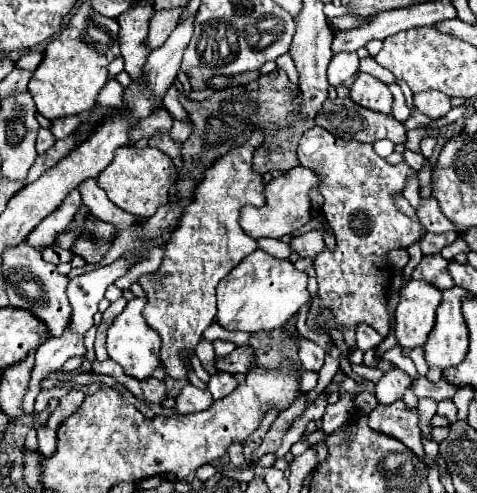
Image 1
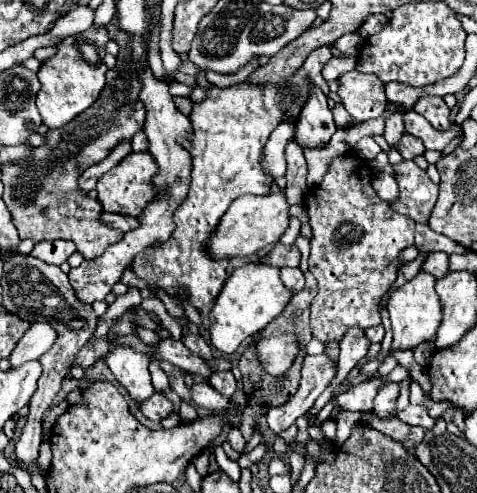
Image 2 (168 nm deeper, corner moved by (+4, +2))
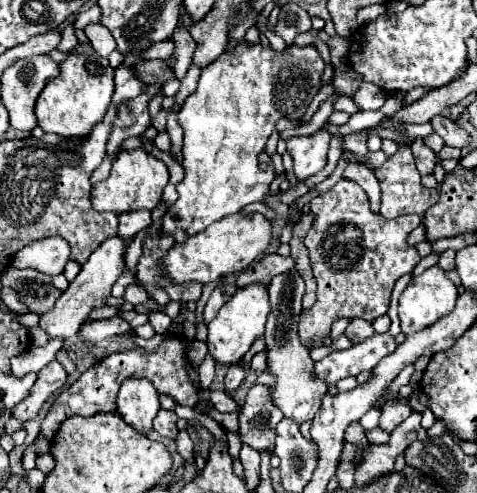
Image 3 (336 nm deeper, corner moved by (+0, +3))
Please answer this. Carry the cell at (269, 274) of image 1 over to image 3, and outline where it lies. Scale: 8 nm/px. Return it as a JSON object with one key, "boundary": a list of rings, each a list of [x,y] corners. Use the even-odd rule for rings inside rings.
{"boundary":[[[250,284],[238,288],[218,316],[208,324],[208,352],[222,364],[236,364],[248,352],[252,342],[264,334],[264,324],[270,314],[268,284]]]}

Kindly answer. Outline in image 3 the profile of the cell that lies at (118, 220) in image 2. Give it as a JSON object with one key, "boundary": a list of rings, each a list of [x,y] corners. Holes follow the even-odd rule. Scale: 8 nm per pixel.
{"boundary":[[[136,210],[136,212],[128,212],[128,214],[120,214],[118,236],[134,238],[140,230],[148,228],[150,224],[152,224],[152,218],[150,218],[148,210]]]}

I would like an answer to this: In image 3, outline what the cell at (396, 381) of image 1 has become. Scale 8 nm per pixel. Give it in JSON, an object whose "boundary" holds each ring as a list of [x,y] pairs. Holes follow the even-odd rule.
{"boundary":[[[398,400],[386,402],[386,404],[382,406],[380,428],[384,428],[386,432],[392,432],[410,412],[412,412],[412,408],[408,408],[406,404],[402,404],[402,402],[398,402]]]}

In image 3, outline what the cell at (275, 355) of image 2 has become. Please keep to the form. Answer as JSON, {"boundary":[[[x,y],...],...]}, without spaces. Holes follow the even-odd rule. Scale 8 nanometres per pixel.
{"boundary":[[[342,178],[328,192],[322,192],[320,196],[316,196],[310,202],[310,212],[314,214],[314,224],[308,230],[304,244],[310,254],[310,264],[312,264],[312,272],[314,272],[314,278],[318,284],[318,292],[316,292],[316,304],[308,312],[302,312],[302,316],[300,316],[298,338],[304,346],[310,346],[310,344],[324,346],[324,340],[328,338],[330,328],[336,320],[364,318],[364,320],[372,322],[374,318],[388,312],[390,294],[392,294],[396,280],[400,276],[412,272],[414,266],[420,262],[420,254],[416,252],[416,248],[412,248],[408,244],[408,234],[416,226],[420,226],[422,220],[416,214],[414,216],[406,214],[406,216],[388,220],[382,214],[372,212],[366,192],[354,180],[348,180],[348,178]]]}

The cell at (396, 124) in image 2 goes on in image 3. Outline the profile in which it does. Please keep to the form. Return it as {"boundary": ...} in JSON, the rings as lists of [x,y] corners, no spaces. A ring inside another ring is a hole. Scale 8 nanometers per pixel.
{"boundary":[[[398,144],[398,152],[390,156],[380,168],[374,170],[380,188],[382,188],[382,206],[380,214],[384,218],[398,218],[400,214],[418,214],[424,216],[424,212],[438,202],[438,190],[436,188],[424,188],[420,182],[420,172],[416,170],[412,150],[408,144]]]}

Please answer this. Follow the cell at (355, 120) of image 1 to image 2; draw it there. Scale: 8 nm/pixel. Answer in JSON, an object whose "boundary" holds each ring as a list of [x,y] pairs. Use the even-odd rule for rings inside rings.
{"boundary":[[[404,133],[404,137],[400,139],[400,145],[398,145],[398,151],[402,153],[404,159],[416,159],[416,157],[424,155],[426,149],[424,149],[424,145],[422,145],[422,141],[418,137]]]}

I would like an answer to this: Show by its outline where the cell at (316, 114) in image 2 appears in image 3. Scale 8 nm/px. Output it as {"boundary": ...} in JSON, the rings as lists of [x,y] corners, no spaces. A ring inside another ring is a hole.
{"boundary":[[[320,128],[310,136],[292,136],[286,140],[286,150],[294,158],[294,174],[298,180],[316,174],[326,166],[330,138],[332,134],[326,128]]]}

